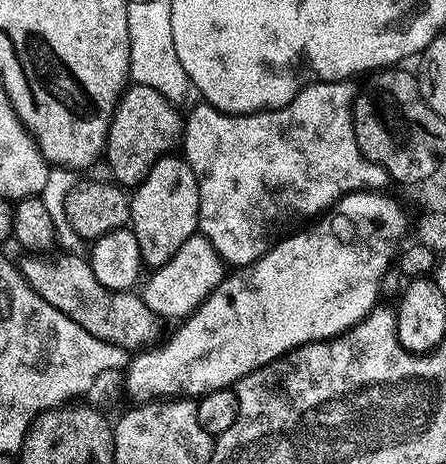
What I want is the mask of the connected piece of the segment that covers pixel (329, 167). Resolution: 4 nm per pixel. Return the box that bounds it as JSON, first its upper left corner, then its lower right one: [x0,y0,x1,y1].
[181,79,389,267]

